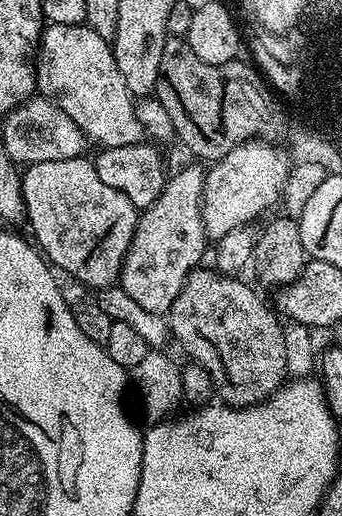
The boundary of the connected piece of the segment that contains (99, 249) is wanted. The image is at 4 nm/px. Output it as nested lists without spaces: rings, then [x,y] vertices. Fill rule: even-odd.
[[[86,156],[72,160],[31,162],[21,171],[21,176],[28,230],[34,233],[33,241],[51,267],[59,271],[62,269],[68,277],[91,286],[94,292],[115,285],[121,276],[122,265],[139,220],[140,212],[132,200],[128,200],[124,192],[116,192],[116,188],[104,184],[104,180],[96,176],[93,161]]]

